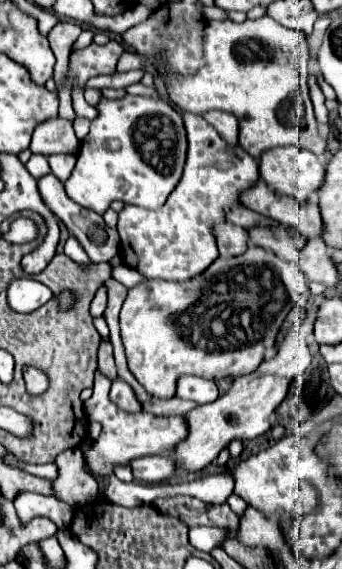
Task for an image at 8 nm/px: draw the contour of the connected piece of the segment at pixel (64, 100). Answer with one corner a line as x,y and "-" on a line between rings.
110,41
108,45
88,45
84,49
76,49
68,57
68,73
62,87
58,87
60,95
60,117
74,121
76,113
72,109
72,87
78,85
84,89
86,81
96,75
110,75
116,71
118,57
124,53
124,45
118,41

